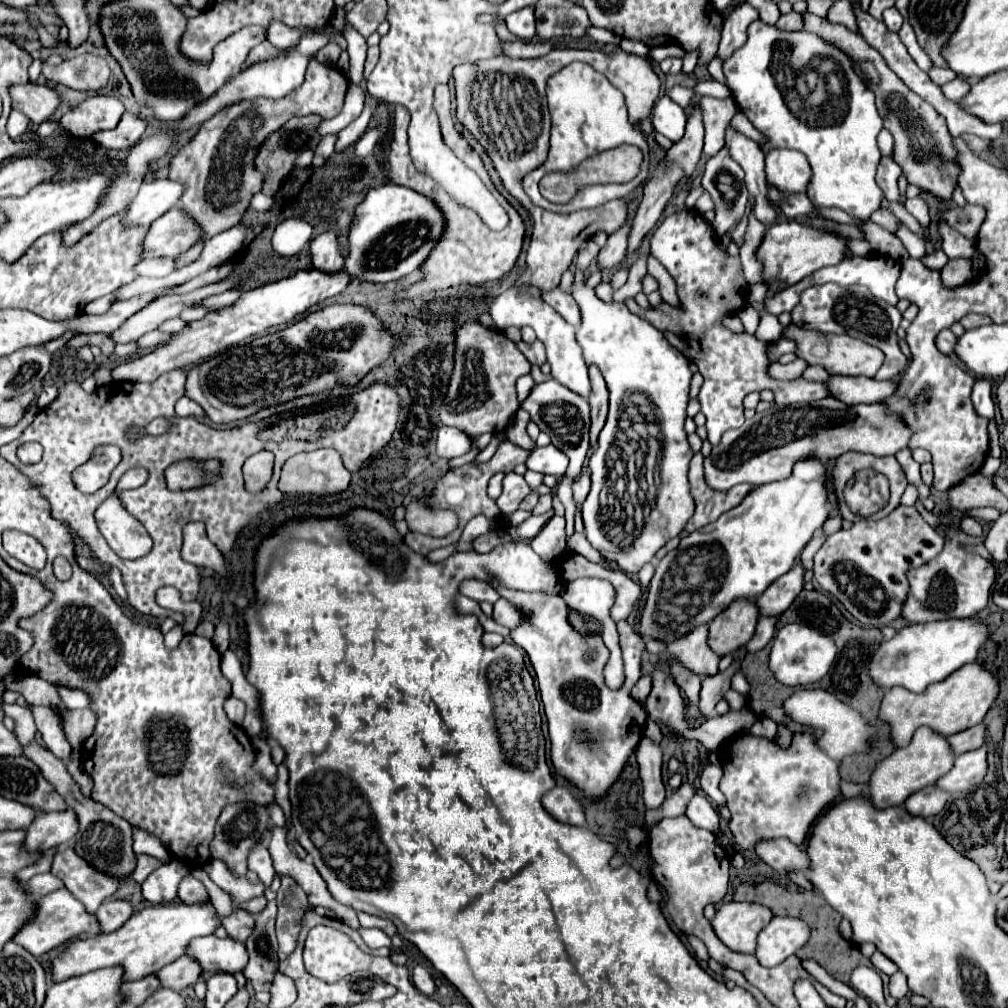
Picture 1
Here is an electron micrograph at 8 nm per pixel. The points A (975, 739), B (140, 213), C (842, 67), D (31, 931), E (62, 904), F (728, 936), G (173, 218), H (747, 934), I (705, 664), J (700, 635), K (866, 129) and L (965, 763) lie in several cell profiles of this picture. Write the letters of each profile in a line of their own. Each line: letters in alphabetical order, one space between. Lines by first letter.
A
B
C K
D E
F H
G
I J
L

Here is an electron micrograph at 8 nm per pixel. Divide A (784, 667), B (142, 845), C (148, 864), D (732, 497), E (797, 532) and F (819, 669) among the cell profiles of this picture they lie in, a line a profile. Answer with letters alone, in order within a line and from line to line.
A F
B
C
D
E

